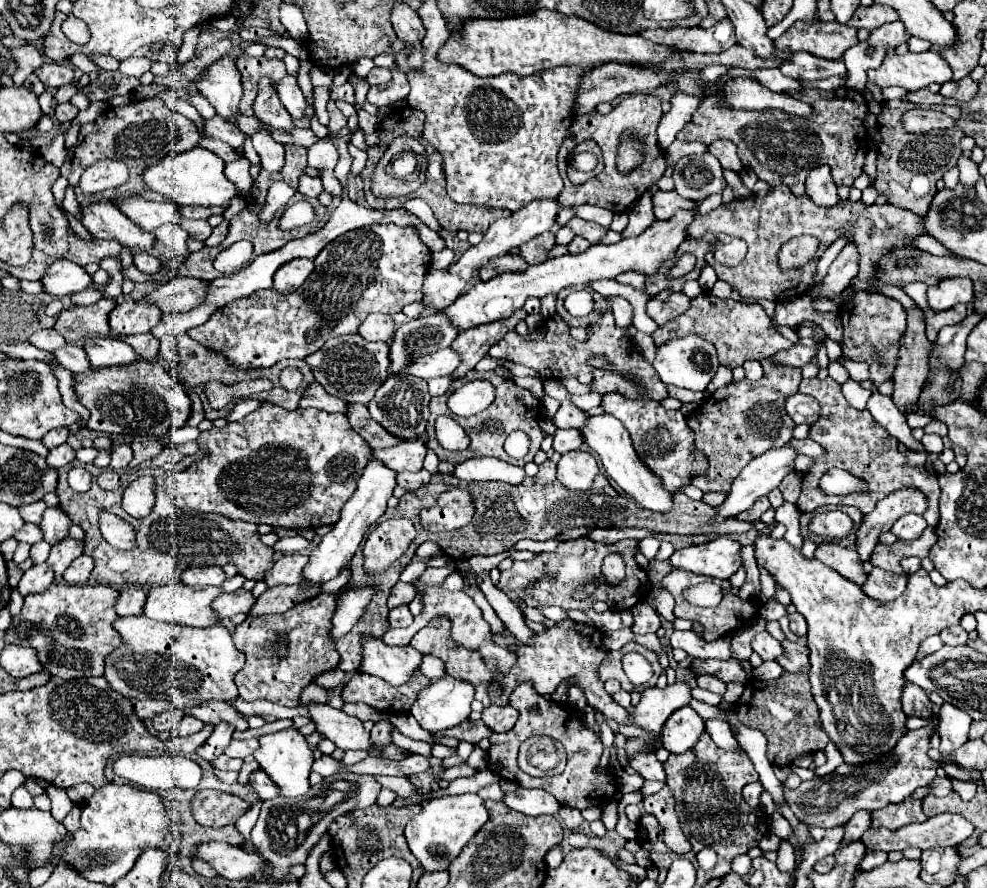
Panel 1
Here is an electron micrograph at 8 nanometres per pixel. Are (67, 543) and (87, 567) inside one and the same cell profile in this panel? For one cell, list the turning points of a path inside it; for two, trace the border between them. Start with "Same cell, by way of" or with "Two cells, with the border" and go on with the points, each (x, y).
Two cells, with the border (62, 581), (63, 573), (65, 572), (65, 569), (69, 567), (69, 565), (73, 562), (73, 559), (76, 559), (78, 556), (84, 554)

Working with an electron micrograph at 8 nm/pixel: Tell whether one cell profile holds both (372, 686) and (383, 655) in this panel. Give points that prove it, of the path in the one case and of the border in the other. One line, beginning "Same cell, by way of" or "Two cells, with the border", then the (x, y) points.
Two cells, with the border (359, 670), (375, 677), (381, 677), (381, 679), (385, 679), (393, 687), (398, 687), (407, 683), (410, 676), (419, 669)

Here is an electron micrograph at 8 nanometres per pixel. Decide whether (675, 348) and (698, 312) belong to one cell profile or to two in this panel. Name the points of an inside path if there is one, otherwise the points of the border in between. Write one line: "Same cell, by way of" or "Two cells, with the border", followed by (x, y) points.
Two cells, with the border (657, 345), (666, 343), (666, 340), (674, 339), (676, 336), (698, 335), (704, 337), (705, 339), (708, 339), (716, 347), (720, 365)

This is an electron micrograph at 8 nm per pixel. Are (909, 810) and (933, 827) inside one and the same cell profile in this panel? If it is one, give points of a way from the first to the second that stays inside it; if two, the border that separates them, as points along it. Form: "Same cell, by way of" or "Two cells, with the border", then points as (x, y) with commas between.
Two cells, with the border (871, 827), (886, 827), (891, 831), (896, 831), (898, 828), (910, 825), (911, 823), (922, 823), (922, 820), (927, 820), (928, 816)

